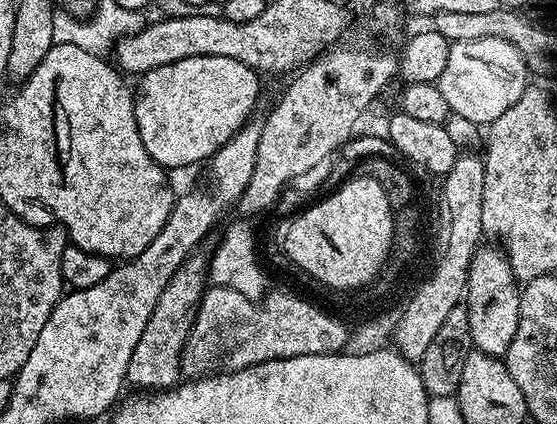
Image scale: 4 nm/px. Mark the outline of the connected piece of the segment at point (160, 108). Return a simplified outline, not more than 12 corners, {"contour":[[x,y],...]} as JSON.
{"contour":[[192,57],[140,78],[166,171],[208,162],[254,116],[256,69]]}

